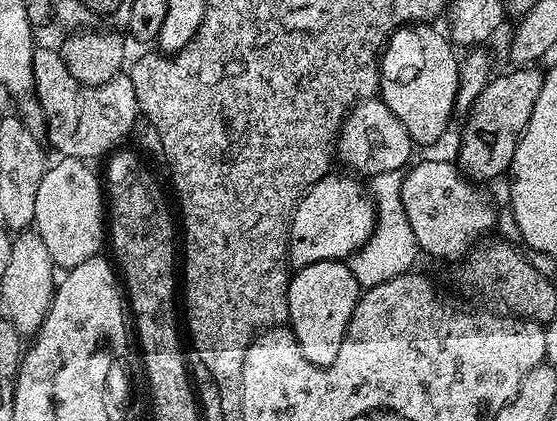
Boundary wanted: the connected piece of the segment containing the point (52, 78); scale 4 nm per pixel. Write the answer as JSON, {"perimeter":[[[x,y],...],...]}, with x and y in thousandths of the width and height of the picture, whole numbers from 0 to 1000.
{"perimeter":[[[74,109],[61,119],[56,195],[66,214],[66,245],[81,271],[81,302],[88,309],[86,347],[95,347],[104,371],[154,382],[169,382],[180,368],[194,371],[223,342],[217,340],[223,330],[226,337],[233,328],[239,292],[250,280],[242,202],[235,202],[230,176],[208,178],[176,207],[158,207],[120,173],[108,119],[95,114],[93,121]]]}

